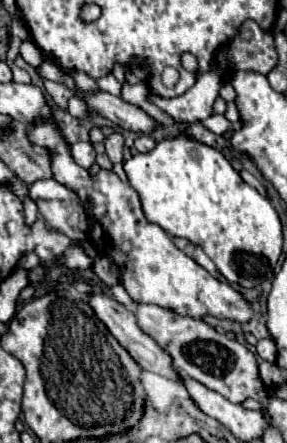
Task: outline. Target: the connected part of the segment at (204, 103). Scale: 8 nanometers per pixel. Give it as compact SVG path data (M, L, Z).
M221 62L215 68L215 74L199 74L197 84L187 90L187 94L179 98L159 98L155 94L149 94L149 100L179 122L199 122L213 114L213 104L219 96L225 72L227 62Z

